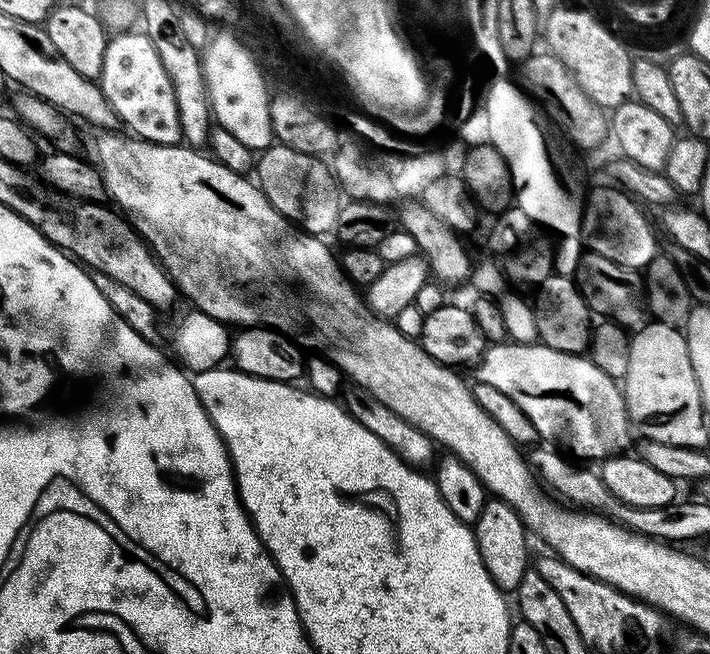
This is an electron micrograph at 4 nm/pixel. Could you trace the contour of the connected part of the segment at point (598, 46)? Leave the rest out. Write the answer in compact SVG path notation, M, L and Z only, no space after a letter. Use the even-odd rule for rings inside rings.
M561 7L553 17L551 51L564 63L595 104L614 110L619 104L633 99L636 91L633 64L620 48L620 37L610 33L595 11L584 8Z

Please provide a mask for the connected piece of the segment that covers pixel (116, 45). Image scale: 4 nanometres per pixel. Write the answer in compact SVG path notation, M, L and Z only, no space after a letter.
M136 31L116 34L109 39L98 83L117 121L125 124L133 137L149 140L151 144L180 144L182 137L174 86L151 38L143 31Z

